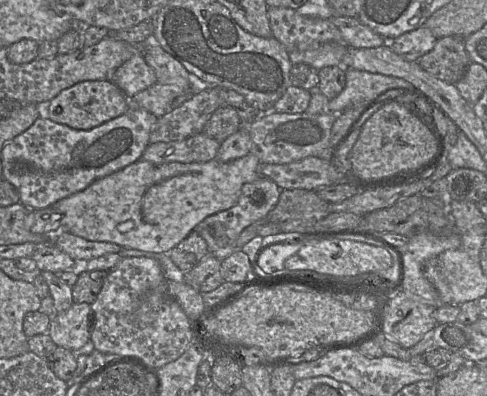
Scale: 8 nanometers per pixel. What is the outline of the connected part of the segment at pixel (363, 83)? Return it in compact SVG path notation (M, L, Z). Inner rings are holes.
M348 68L346 84L339 95L327 103L327 112L338 114L355 103L368 102L389 89L408 88L408 81L395 76Z

